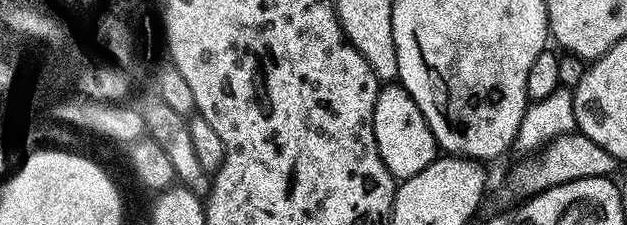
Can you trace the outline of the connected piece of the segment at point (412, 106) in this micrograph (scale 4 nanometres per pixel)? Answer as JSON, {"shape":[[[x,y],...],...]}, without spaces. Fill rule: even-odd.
{"shape":[[[392,82],[380,89],[373,111],[373,129],[375,142],[379,146],[379,154],[387,166],[387,170],[398,181],[411,178],[419,174],[433,160],[438,159],[439,149],[428,122],[423,118],[419,106],[407,94],[407,90],[400,83]]]}

